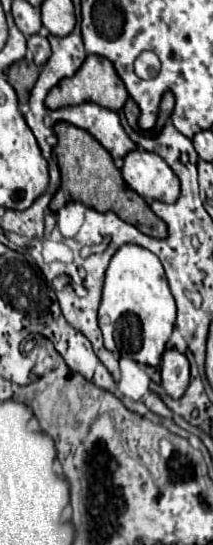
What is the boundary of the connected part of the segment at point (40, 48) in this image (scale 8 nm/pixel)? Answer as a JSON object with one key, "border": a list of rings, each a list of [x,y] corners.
{"border":[[[34,34],[28,38],[28,48],[34,52],[34,62],[38,66],[42,66],[48,56],[50,56],[50,44],[48,44],[48,38],[42,36],[42,34]]]}

